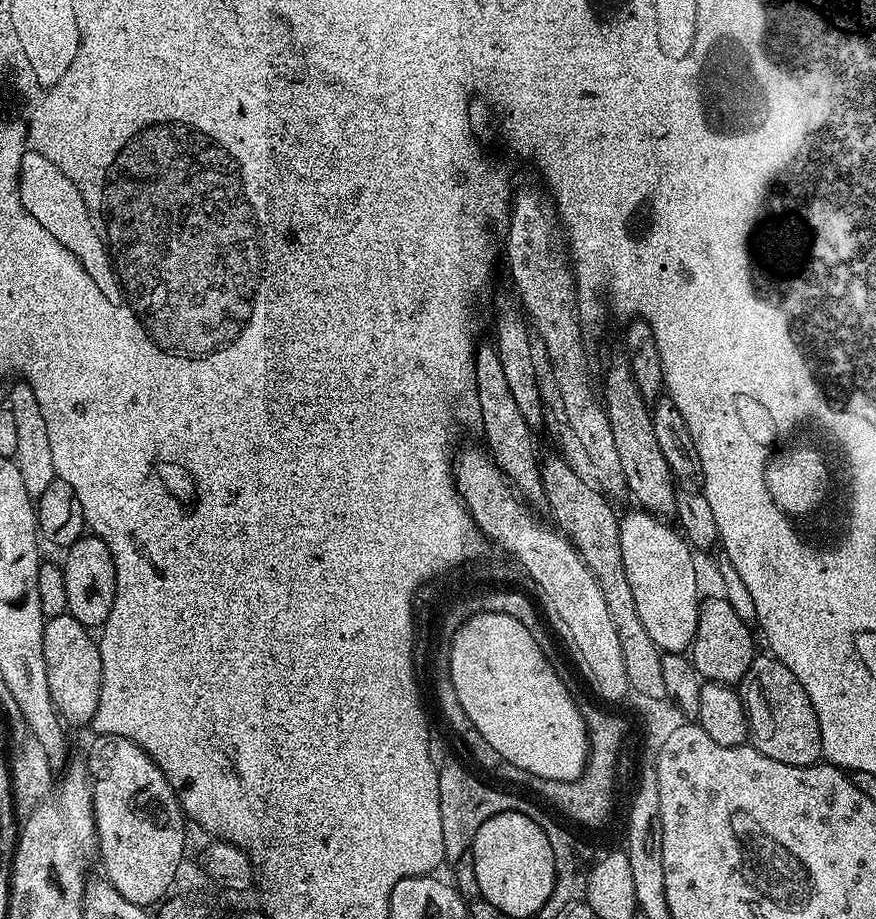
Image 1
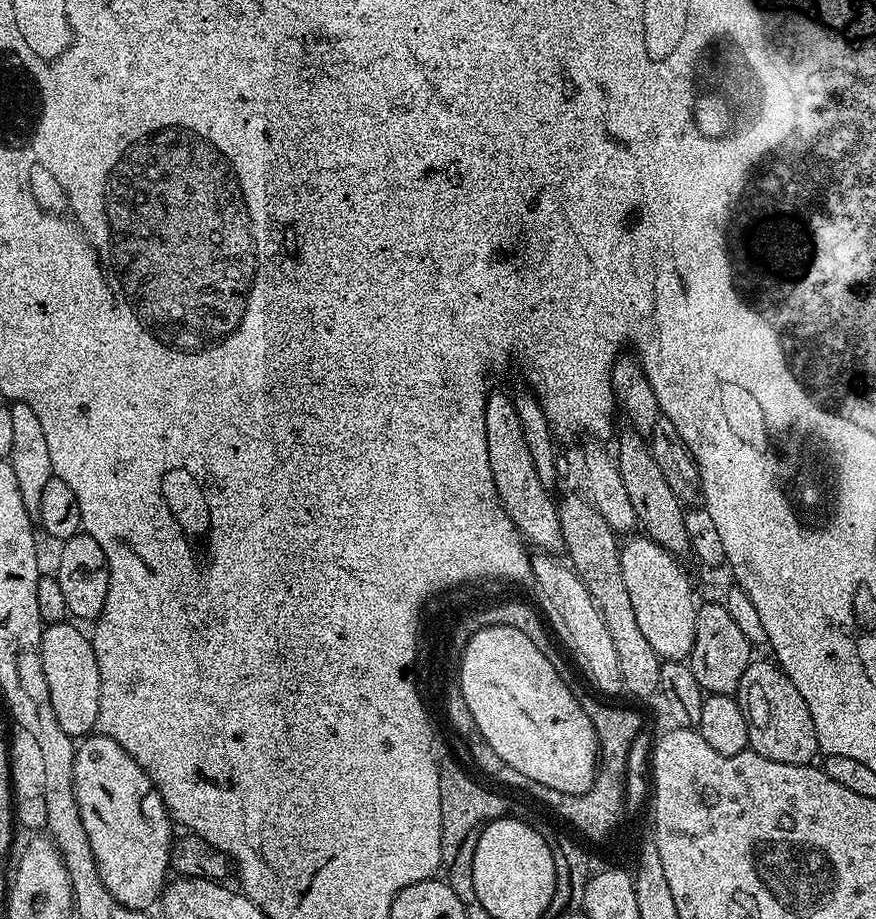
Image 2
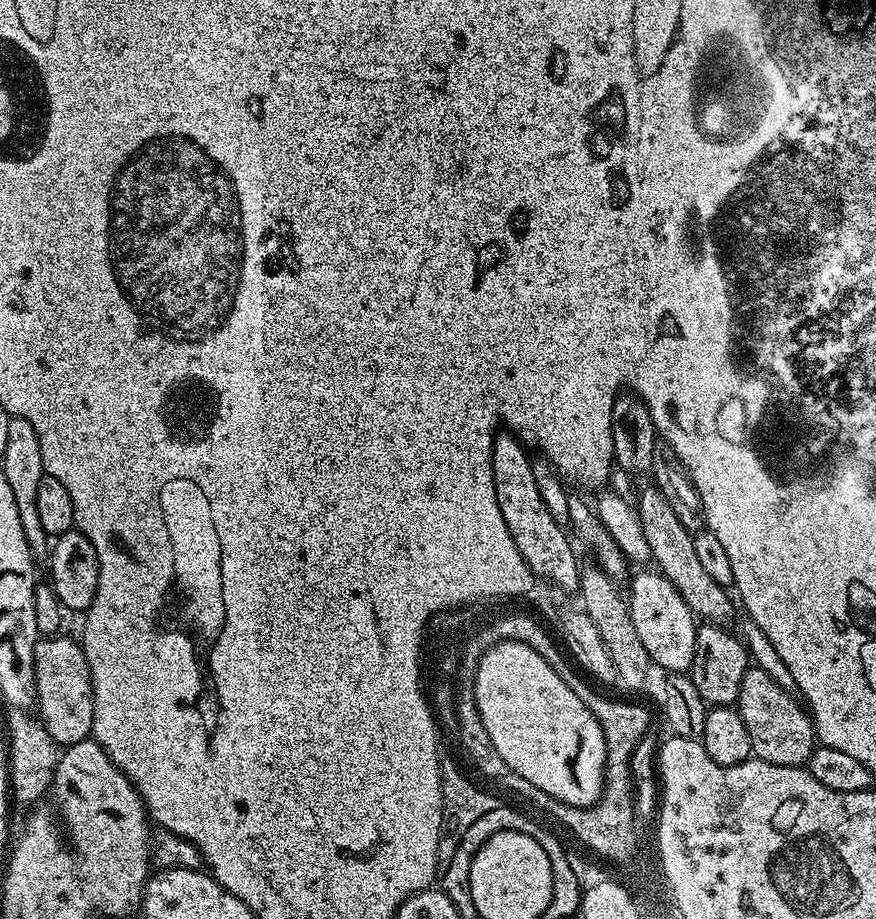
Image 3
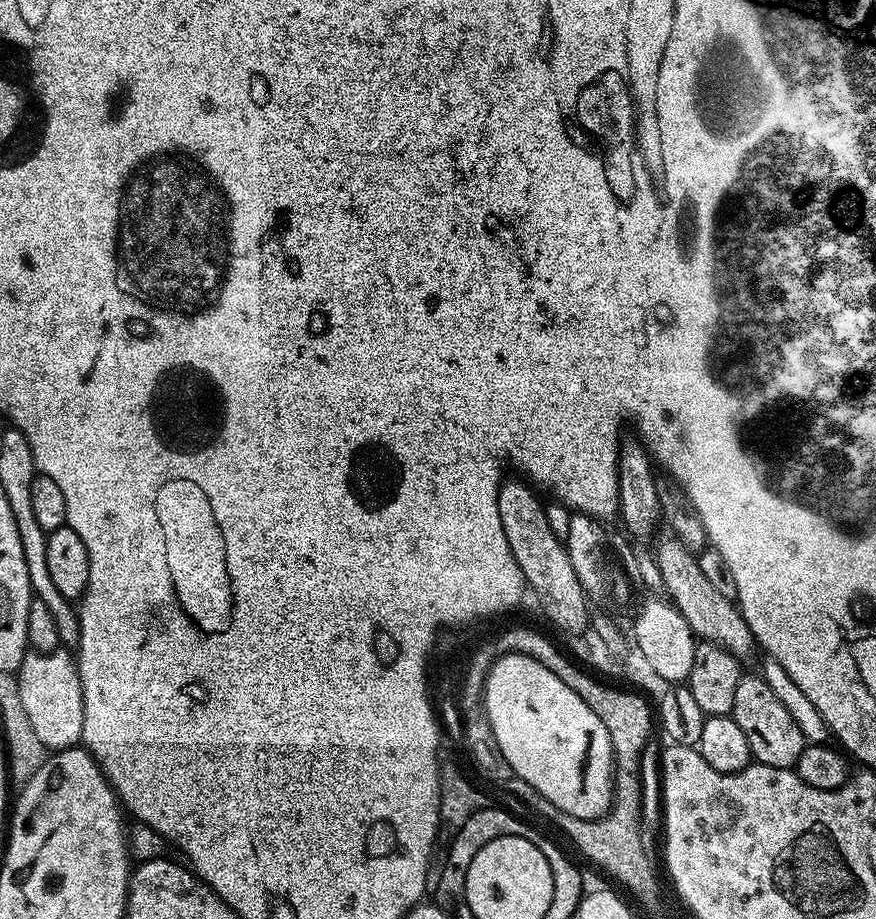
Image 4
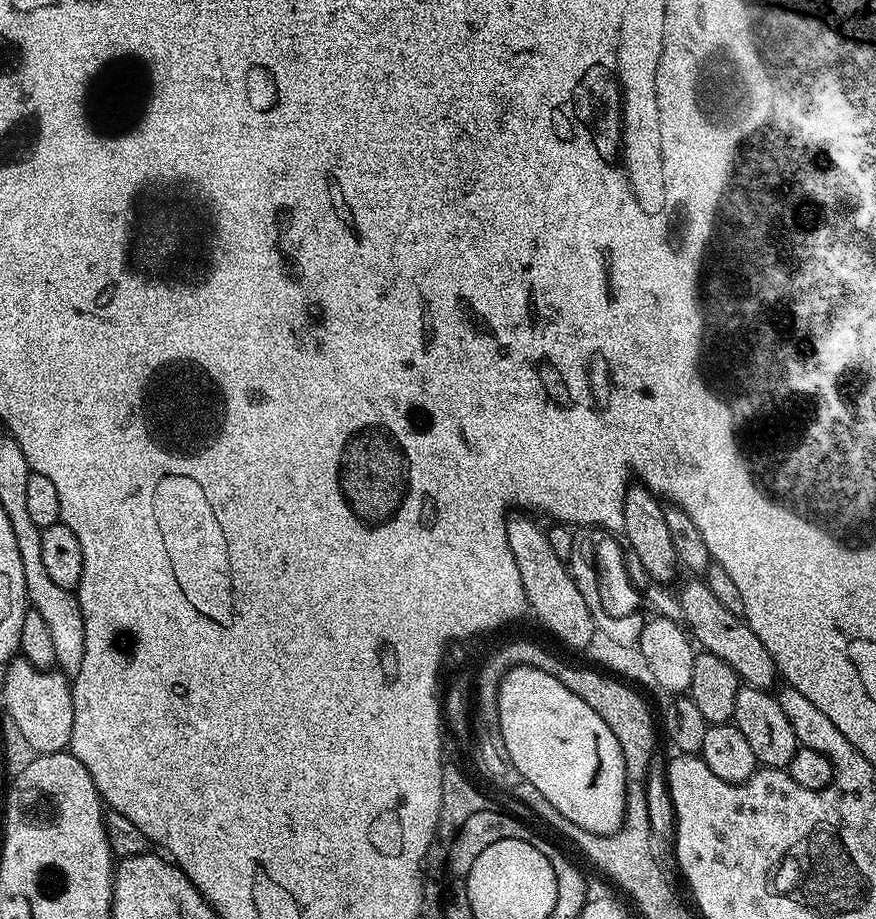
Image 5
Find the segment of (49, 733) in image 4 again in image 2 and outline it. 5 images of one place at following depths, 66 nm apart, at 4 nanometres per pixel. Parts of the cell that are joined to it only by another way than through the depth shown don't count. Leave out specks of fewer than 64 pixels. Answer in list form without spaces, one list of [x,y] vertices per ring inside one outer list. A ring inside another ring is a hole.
[[[61,622],[58,624],[49,624],[40,633],[40,657],[42,658],[42,674],[46,674],[46,690],[50,692],[50,706],[54,708],[54,718],[58,720],[58,726],[66,732],[66,734],[73,738],[83,738],[96,728],[96,719],[98,718],[98,702],[100,701],[100,695],[102,694],[102,682],[100,681],[100,675],[98,674],[98,658],[94,658],[94,646],[91,639],[72,622]]]

